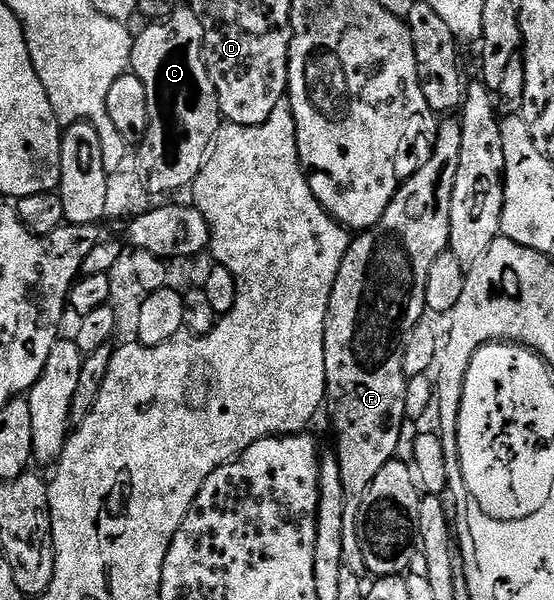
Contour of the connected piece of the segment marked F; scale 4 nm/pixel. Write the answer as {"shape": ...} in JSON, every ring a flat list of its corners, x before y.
{"shape":[[446,118,439,123,434,139,434,153,398,187,384,218,377,226,362,230,351,239,348,250,340,262,340,274,332,290,326,337,324,338,324,370,326,371,325,411,330,411,330,424,334,427,334,440,338,443,336,455,340,462,340,479,344,482,344,554,342,563,352,574,367,575,364,550,360,550,358,537,358,511,368,486,376,474,399,455,398,443,402,440,402,423,407,423,405,392,408,381,404,372,407,336,427,315,426,287,428,269,440,254,450,246,450,207,452,186,456,186,456,170,460,166,460,138,462,125,457,119]]}

